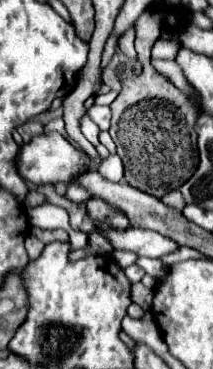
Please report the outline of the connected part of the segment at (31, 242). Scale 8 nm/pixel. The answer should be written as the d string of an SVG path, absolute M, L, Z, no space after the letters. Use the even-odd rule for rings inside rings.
M32 234L25 237L24 244L30 260L36 260L45 247L45 244Z

